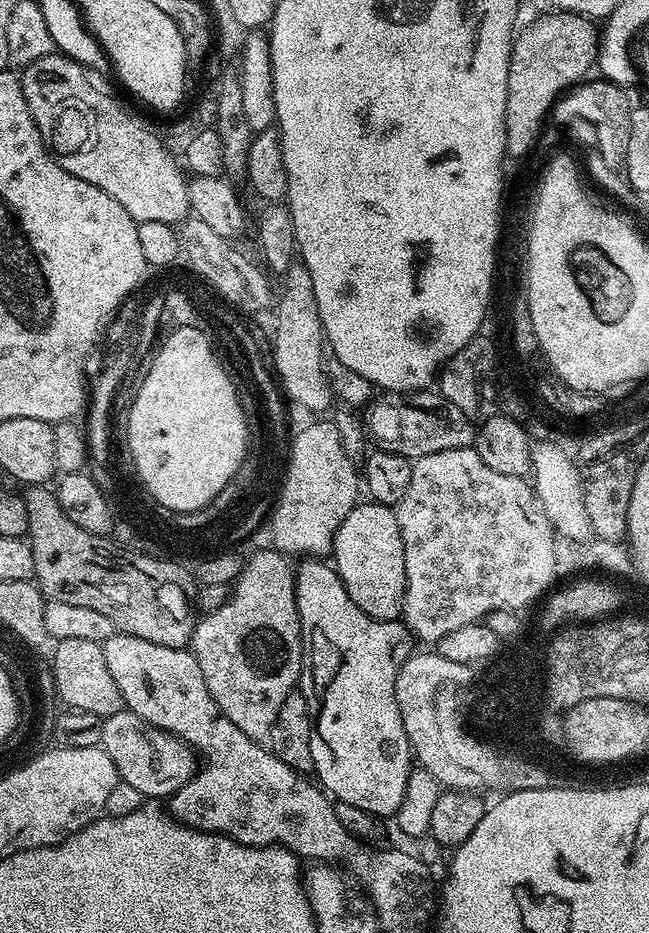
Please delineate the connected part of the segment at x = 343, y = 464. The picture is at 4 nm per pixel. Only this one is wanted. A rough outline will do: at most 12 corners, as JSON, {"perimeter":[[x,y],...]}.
{"perimeter":[[324,418],[291,437],[273,549],[327,557],[362,496]]}

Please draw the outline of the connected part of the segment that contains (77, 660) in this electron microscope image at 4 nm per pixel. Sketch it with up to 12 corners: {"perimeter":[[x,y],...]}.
{"perimeter":[[55,641],[50,667],[65,709],[125,709],[99,644]]}

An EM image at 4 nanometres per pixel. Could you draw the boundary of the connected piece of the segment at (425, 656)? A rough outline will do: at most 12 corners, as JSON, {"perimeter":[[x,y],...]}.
{"perimeter":[[417,651],[396,679],[415,763],[476,793],[496,756],[468,732],[469,665]]}

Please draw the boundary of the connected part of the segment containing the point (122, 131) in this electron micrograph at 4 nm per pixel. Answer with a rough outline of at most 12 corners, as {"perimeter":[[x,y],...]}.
{"perimeter":[[63,54],[20,85],[64,169],[132,220],[182,225],[189,177]]}

